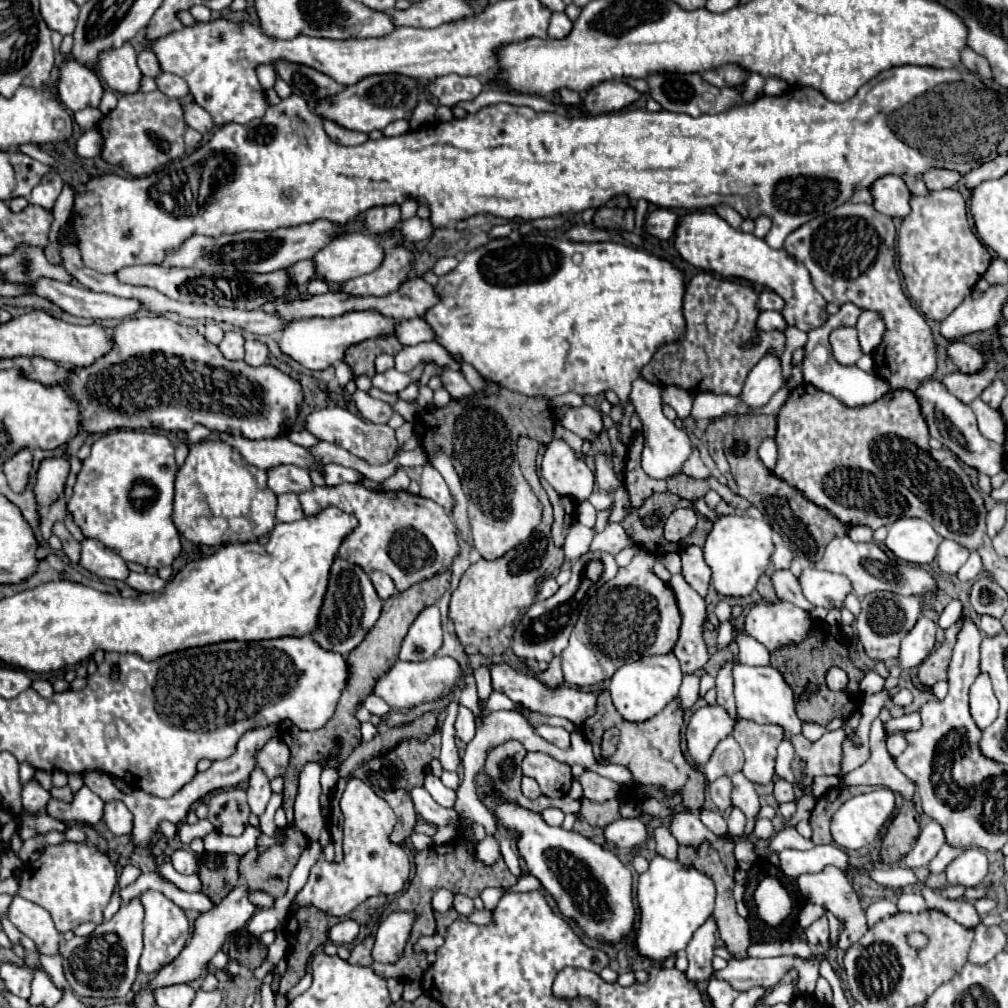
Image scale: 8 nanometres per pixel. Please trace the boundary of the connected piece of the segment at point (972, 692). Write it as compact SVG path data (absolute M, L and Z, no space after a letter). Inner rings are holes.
M979 675L975 683L969 689L969 701L971 701L971 715L979 729L989 727L997 719L999 703L995 699L991 679L987 675Z

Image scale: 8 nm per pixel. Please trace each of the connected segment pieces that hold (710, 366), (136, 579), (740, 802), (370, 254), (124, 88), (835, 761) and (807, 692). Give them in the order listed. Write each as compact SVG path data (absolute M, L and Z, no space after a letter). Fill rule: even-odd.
M697 273L683 299L683 315L687 331L683 341L663 345L653 359L643 367L641 377L659 387L681 387L689 393L717 393L717 395L739 395L749 371L767 353L781 357L785 351L785 333L781 331L759 331L759 293L739 281L715 277L711 273Z
M129 573L125 583L139 593L153 593L153 591L161 591L165 587L165 581L151 573Z
M735 773L731 777L733 781L733 793L731 793L731 803L733 807L739 807L745 817L747 817L747 827L745 827L745 833L749 835L753 825L755 825L755 815L759 811L759 797L755 793L755 787L751 781L745 779L743 773Z
M343 231L335 237L331 237L331 241L319 249L313 257L311 257L313 265L315 265L315 273L317 277L325 279L325 281L333 281L333 283L343 283L349 281L353 277L371 273L379 267L379 263L383 261L383 249L377 243L377 237L365 231Z
M125 43L117 49L107 49L99 53L97 71L111 91L117 93L135 93L139 91L141 71L135 63L135 49Z
M827 731L819 741L809 741L799 735L791 735L791 743L795 755L803 763L803 775L813 779L821 775L839 775L839 761L841 761L841 745L847 731Z
M817 621L817 623L813 623L813 627L809 629L807 637L801 643L791 643L791 645L775 649L771 653L771 665L775 669L779 669L783 673L783 677L787 679L787 683L793 687L795 707L797 707L797 715L801 721L809 721L809 709L815 709L815 699L819 699L821 703L861 703L859 681L863 679L865 673L853 665L847 645L849 645L849 641L841 633L839 625L829 625L829 623ZM831 667L839 667L839 669L845 669L845 673L849 673L849 683L845 689L831 691L827 687L825 675Z

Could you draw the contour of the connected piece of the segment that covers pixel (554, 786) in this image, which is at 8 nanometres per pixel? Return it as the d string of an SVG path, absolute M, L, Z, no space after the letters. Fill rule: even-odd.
M527 753L523 759L523 775L533 777L543 795L547 797L563 797L571 789L571 767L567 763L561 763L553 759L547 753Z

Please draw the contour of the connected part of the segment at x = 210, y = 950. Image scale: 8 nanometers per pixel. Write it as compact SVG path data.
M247 886L235 887L219 905L213 905L211 911L199 913L199 917L193 923L193 935L191 941L185 945L185 949L179 953L177 959L173 959L167 967L163 967L153 979L151 979L151 989L163 987L163 985L175 985L175 983L193 983L203 975L203 967L209 963L209 959L221 949L225 943L225 937L231 931L241 929L247 925L247 921L253 917L255 905L247 899Z

